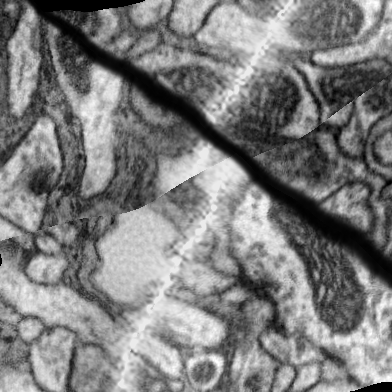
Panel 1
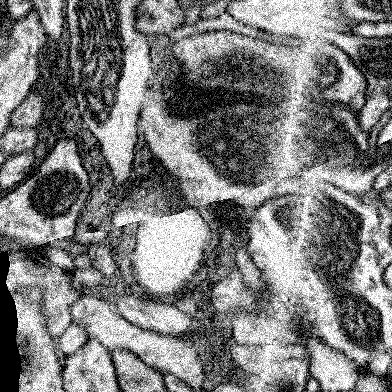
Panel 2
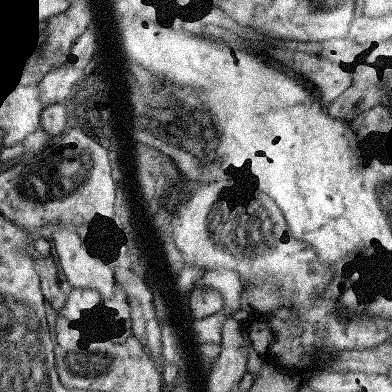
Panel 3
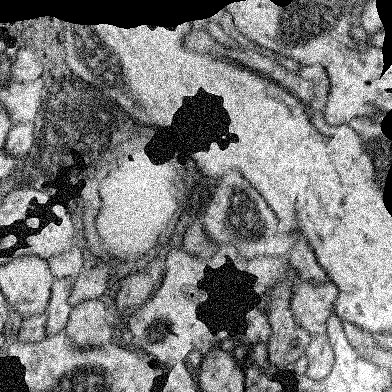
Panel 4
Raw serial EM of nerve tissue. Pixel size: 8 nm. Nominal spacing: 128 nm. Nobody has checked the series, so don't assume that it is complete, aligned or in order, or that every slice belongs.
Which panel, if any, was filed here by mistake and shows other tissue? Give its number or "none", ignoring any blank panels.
none

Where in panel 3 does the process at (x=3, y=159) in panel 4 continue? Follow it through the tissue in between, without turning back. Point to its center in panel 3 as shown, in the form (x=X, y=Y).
(x=37, y=140)

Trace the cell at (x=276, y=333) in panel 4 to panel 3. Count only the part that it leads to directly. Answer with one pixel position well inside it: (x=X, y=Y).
(x=228, y=370)

